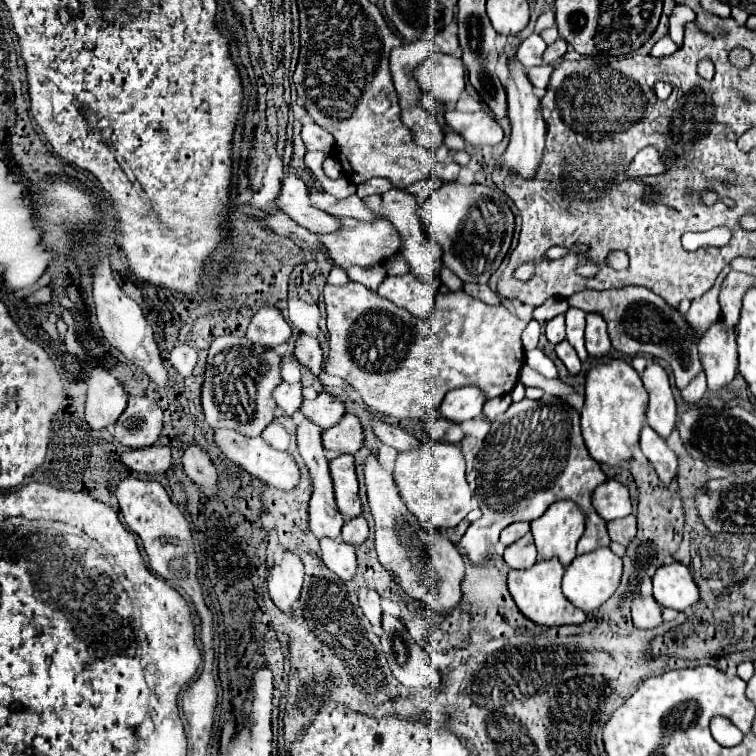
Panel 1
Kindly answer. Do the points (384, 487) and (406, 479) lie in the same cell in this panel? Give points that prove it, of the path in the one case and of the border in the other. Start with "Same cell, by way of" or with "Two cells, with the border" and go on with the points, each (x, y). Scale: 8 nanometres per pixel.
Two cells, with the border (392, 472), (396, 488), (408, 512), (413, 514), (413, 517), (416, 517), (418, 524), (426, 532), (442, 534)

